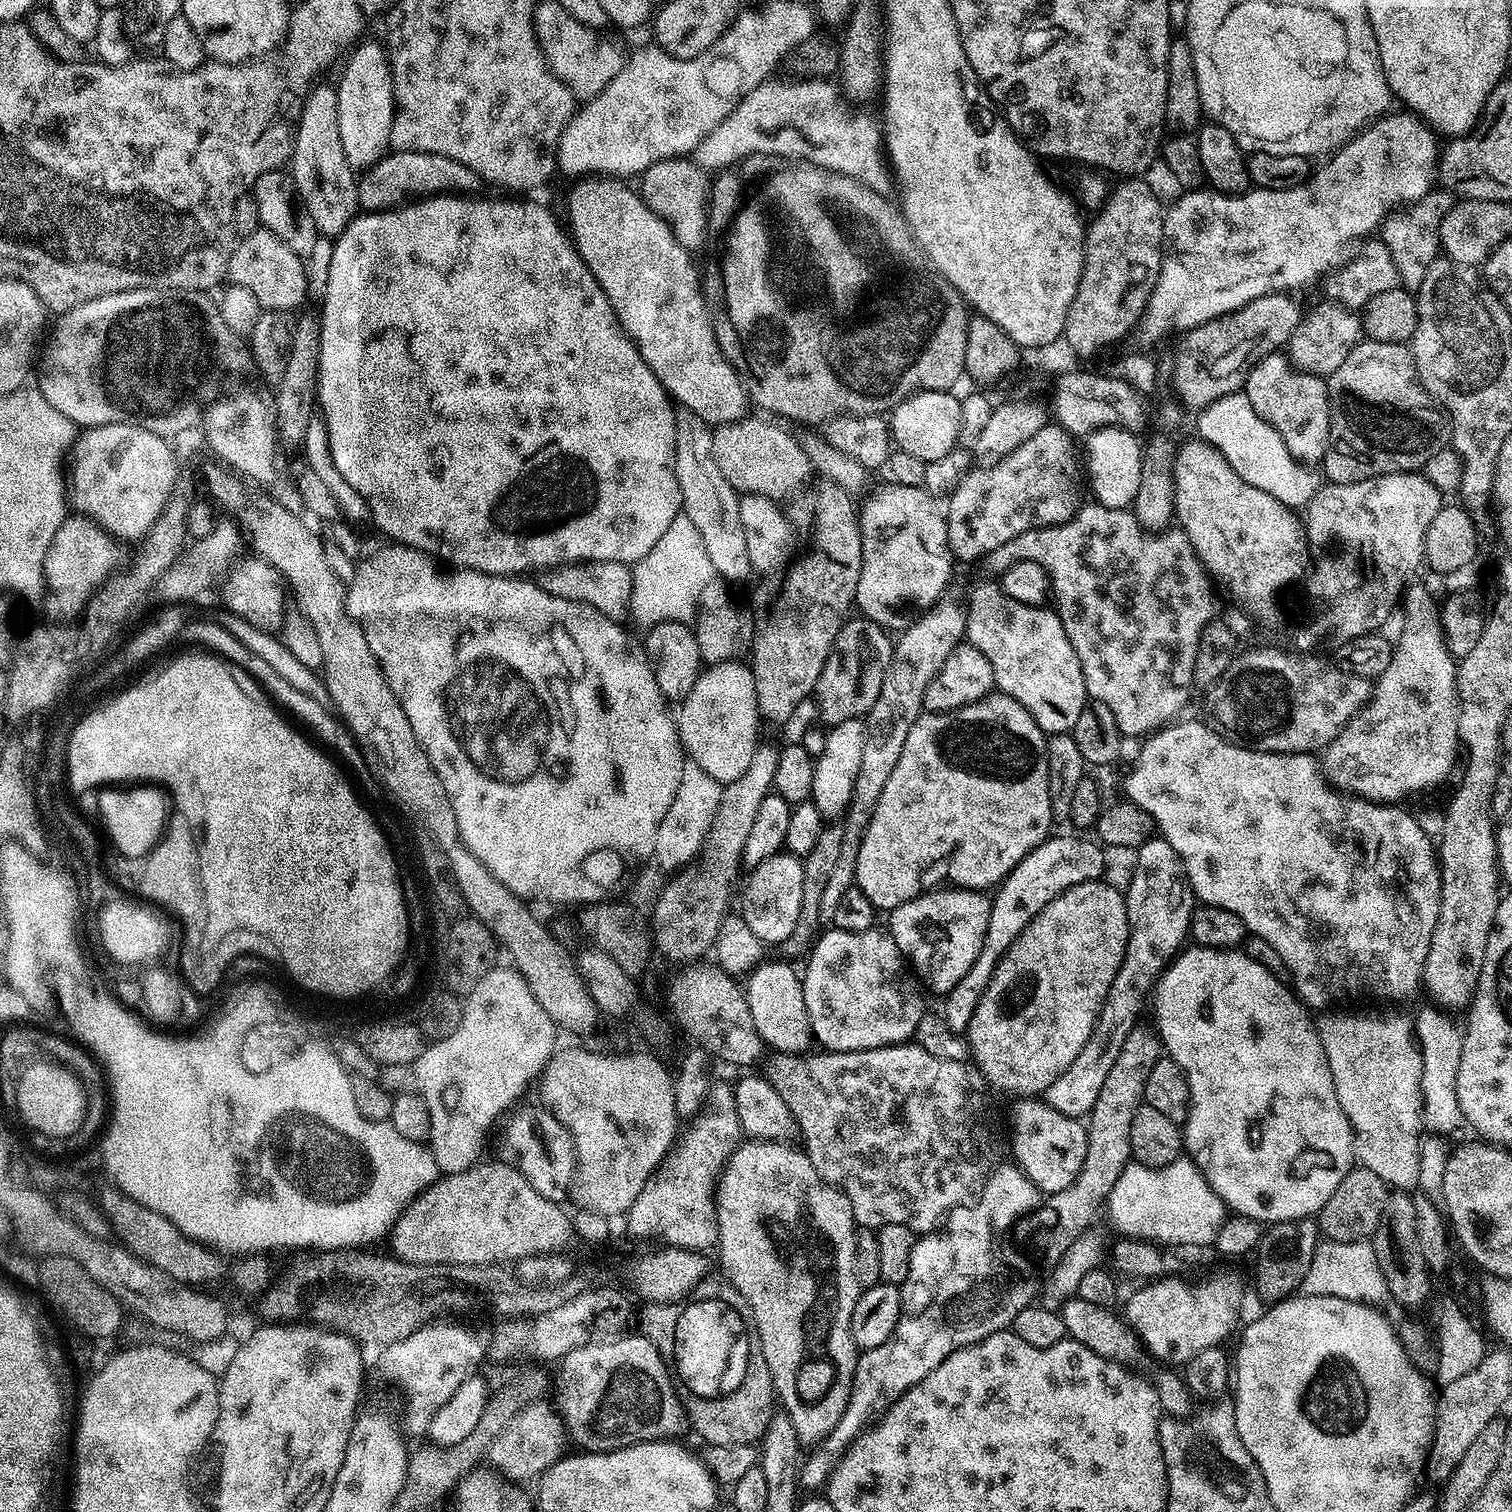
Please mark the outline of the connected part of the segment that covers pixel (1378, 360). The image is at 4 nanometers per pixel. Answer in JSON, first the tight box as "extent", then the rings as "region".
{"extent":[1322,339,1448,484],"region":[[[1361,339],[1360,343],[1346,354],[1346,362],[1338,366],[1331,376],[1326,380],[1328,386],[1328,413],[1336,416],[1336,428],[1330,427],[1328,431],[1328,441],[1336,440],[1336,444],[1328,444],[1328,452],[1322,461],[1323,475],[1333,484],[1357,484],[1360,480],[1371,481],[1374,476],[1381,476],[1383,472],[1415,472],[1423,469],[1431,457],[1440,450],[1440,436],[1444,436],[1448,428],[1446,427],[1446,416],[1438,407],[1435,400],[1428,391],[1420,384],[1420,379],[1416,373],[1416,363],[1412,357],[1407,343],[1396,345],[1394,342],[1378,342],[1377,340]]]}

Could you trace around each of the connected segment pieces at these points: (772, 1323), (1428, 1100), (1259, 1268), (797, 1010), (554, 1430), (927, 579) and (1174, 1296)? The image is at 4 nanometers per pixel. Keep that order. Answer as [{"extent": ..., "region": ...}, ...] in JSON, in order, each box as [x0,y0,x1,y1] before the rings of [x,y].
[{"extent":[716,1140,862,1406],"region":[[[752,1140],[741,1143],[736,1149],[718,1181],[716,1234],[724,1272],[752,1311],[754,1336],[760,1339],[758,1347],[762,1350],[762,1358],[766,1358],[766,1366],[772,1365],[772,1356],[778,1356],[780,1338],[802,1338],[794,1386],[796,1398],[806,1406],[808,1402],[821,1402],[827,1397],[837,1368],[837,1363],[830,1362],[822,1348],[812,1348],[808,1342],[820,1338],[840,1340],[840,1332],[844,1332],[844,1320],[836,1320],[836,1312],[840,1312],[840,1292],[861,1292],[862,1289],[860,1284],[848,1284],[848,1280],[844,1280],[848,1272],[854,1272],[856,1253],[857,1223],[850,1198],[825,1182],[818,1170],[814,1170],[807,1152],[788,1144],[791,1143]]]},{"extent":[1414,1008,1464,1134],"region":[[[1424,1008],[1414,1016],[1414,1031],[1422,1058],[1422,1120],[1429,1133],[1449,1134],[1448,1132],[1464,1124],[1462,1106],[1458,1106],[1456,1093],[1458,1062],[1462,1058],[1464,1041],[1461,1029],[1456,1029],[1451,1020],[1443,1016],[1446,1015],[1443,1011],[1432,1008]]]},{"extent":[1256,1218,1322,1306],"region":[[[1312,1218],[1281,1220],[1269,1228],[1272,1229],[1260,1237],[1258,1256],[1261,1260],[1256,1264],[1256,1296],[1264,1306],[1280,1304],[1300,1292],[1300,1283],[1306,1278],[1306,1270],[1310,1270],[1310,1262],[1314,1262],[1316,1245],[1322,1236],[1317,1221]]]},{"extent":[746,962,814,1053],"region":[[[761,962],[753,968],[746,981],[750,1014],[754,1014],[754,1026],[765,1045],[778,1052],[807,1053],[811,1049],[808,1047],[813,1047],[814,1037],[808,1021],[801,973],[795,972],[788,964]]]},{"extent":[487,1400,566,1482],"region":[[[535,1400],[525,1403],[524,1407],[518,1410],[518,1414],[514,1414],[514,1418],[506,1422],[502,1434],[498,1434],[487,1454],[489,1461],[493,1460],[494,1463],[509,1468],[513,1472],[511,1475],[520,1482],[535,1481],[546,1469],[554,1466],[554,1462],[561,1460],[566,1452],[566,1423],[563,1415],[554,1408],[552,1412],[550,1405]]]},{"extent":[855,484,954,630],"region":[[[886,484],[858,508],[861,552],[855,607],[858,612],[860,608],[859,615],[863,619],[873,620],[885,630],[903,630],[910,623],[908,608],[928,609],[945,595],[944,587],[952,576],[954,557],[948,548],[948,518],[941,501],[924,487]]]},{"extent":[1122,1272,1244,1362],"region":[[[1220,1272],[1217,1276],[1208,1276],[1197,1284],[1191,1284],[1188,1280],[1179,1280],[1179,1275],[1167,1275],[1163,1278],[1153,1279],[1145,1283],[1145,1288],[1140,1288],[1128,1300],[1128,1305],[1122,1309],[1133,1330],[1140,1335],[1153,1357],[1162,1360],[1160,1362],[1172,1362],[1168,1360],[1180,1360],[1186,1362],[1198,1354],[1198,1350],[1215,1348],[1223,1345],[1224,1339],[1236,1328],[1240,1320],[1240,1303],[1244,1300],[1244,1284],[1236,1272]]]}]

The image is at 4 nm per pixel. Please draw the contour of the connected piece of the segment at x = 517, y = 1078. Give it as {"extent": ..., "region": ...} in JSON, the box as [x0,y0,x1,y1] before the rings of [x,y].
{"extent":[402,964,558,1175],"region":[[[502,964],[494,966],[487,972],[486,976],[474,986],[474,990],[468,992],[463,1001],[463,1018],[459,1023],[458,1029],[450,1034],[449,1038],[433,1041],[429,1043],[423,1050],[418,1058],[414,1058],[413,1062],[402,1064],[402,1093],[417,1093],[422,1096],[427,1104],[427,1109],[430,1110],[431,1120],[431,1134],[428,1139],[428,1148],[435,1158],[437,1169],[443,1175],[452,1175],[454,1173],[462,1173],[467,1169],[477,1165],[478,1156],[482,1152],[482,1146],[486,1138],[486,1132],[491,1128],[496,1118],[510,1105],[512,1105],[518,1096],[527,1088],[528,1084],[533,1083],[540,1073],[543,1072],[545,1065],[548,1064],[549,1058],[552,1056],[558,1046],[556,1035],[558,1029],[550,1018],[546,1010],[539,1005],[537,998],[534,996],[533,991],[530,990],[529,984],[526,982],[523,975],[517,972],[515,967],[502,966]]]}

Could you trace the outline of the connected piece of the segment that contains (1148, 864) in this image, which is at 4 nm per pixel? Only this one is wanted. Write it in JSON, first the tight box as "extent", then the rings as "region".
{"extent":[1042,838,1194,1118],"region":[[[1153,838],[1135,849],[1134,856],[1136,869],[1132,872],[1132,881],[1126,887],[1128,941],[1122,966],[1118,974],[1114,974],[1110,994],[1106,994],[1106,1002],[1086,1046],[1078,1050],[1078,1058],[1074,1058],[1067,1070],[1057,1080],[1050,1082],[1048,1089],[1042,1093],[1051,1108],[1073,1118],[1089,1115],[1106,1074],[1110,1074],[1111,1067],[1121,1053],[1126,1036],[1138,1025],[1139,1016],[1144,1012],[1144,1003],[1147,1000],[1149,1003],[1161,972],[1185,947],[1190,936],[1194,893],[1184,863],[1174,846],[1170,846],[1170,842],[1163,838]]]}

